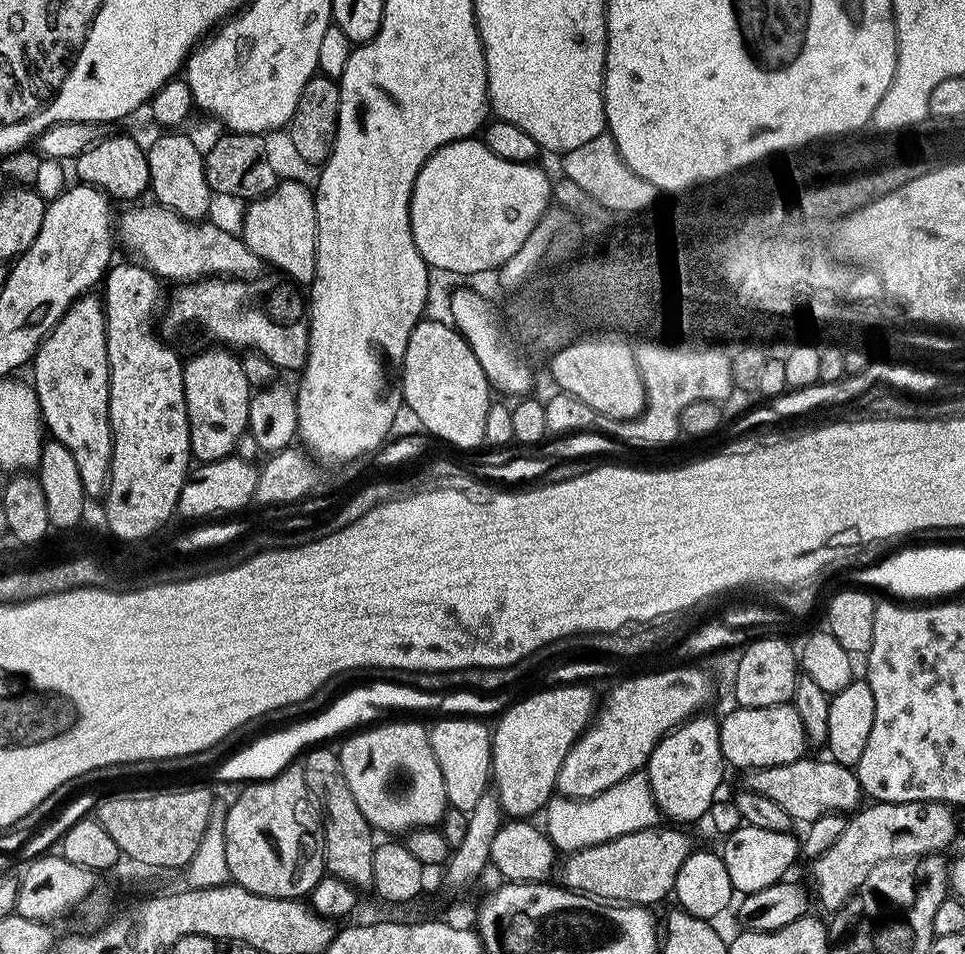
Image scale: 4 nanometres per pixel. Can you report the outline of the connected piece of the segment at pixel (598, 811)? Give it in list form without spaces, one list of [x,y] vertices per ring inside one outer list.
[[[638,771],[604,792],[599,792],[591,800],[553,798],[548,801],[543,816],[542,828],[552,841],[552,847],[561,853],[571,854],[579,852],[581,848],[613,840],[622,834],[655,829],[656,819],[661,819],[662,813],[656,807],[652,791],[648,788],[647,775],[643,771]]]

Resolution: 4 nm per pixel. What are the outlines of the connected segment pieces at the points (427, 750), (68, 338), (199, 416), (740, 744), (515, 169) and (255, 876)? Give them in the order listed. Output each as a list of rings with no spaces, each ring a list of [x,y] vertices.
[[[380,724],[377,728],[368,728],[365,732],[360,732],[357,736],[352,736],[345,742],[341,748],[338,748],[338,755],[340,757],[340,772],[344,776],[346,786],[350,790],[350,794],[354,794],[354,802],[358,802],[358,810],[362,810],[364,817],[368,819],[368,823],[372,825],[373,829],[384,832],[402,832],[401,834],[408,834],[413,830],[428,830],[431,824],[436,824],[444,816],[444,811],[449,811],[450,805],[446,798],[446,786],[442,778],[442,770],[438,770],[438,762],[432,753],[432,747],[428,745],[429,729],[423,728],[420,724]]]
[[[92,295],[79,296],[44,337],[30,361],[30,384],[36,389],[42,423],[51,439],[66,446],[73,454],[86,496],[100,498],[108,488],[108,471],[112,469],[112,427],[108,421],[108,335],[104,321],[104,301],[99,295]]]
[[[208,346],[192,361],[184,364],[184,393],[186,394],[186,414],[190,430],[192,455],[197,461],[224,460],[236,451],[236,443],[241,435],[248,432],[248,407],[254,389],[248,384],[241,357],[224,346]]]
[[[791,703],[779,704],[778,706],[770,706],[769,708],[742,708],[739,706],[733,707],[733,712],[729,714],[728,717],[723,717],[720,720],[720,745],[722,746],[722,754],[724,755],[725,761],[729,765],[732,764],[736,768],[752,768],[748,770],[759,770],[761,768],[772,768],[775,764],[789,764],[795,760],[801,759],[805,755],[804,750],[806,751],[806,743],[803,730],[802,719],[799,718],[799,714],[793,708]]]
[[[480,138],[455,140],[436,151],[414,182],[410,209],[412,237],[425,264],[460,276],[500,269],[552,204],[552,184],[536,167],[498,158]]]
[[[289,766],[273,780],[261,780],[248,788],[236,801],[227,805],[225,814],[225,852],[230,877],[248,892],[262,894],[266,898],[298,900],[307,897],[321,878],[322,852],[319,847],[304,844],[304,820],[300,817],[300,803],[307,798],[310,786],[304,781],[299,767]]]

